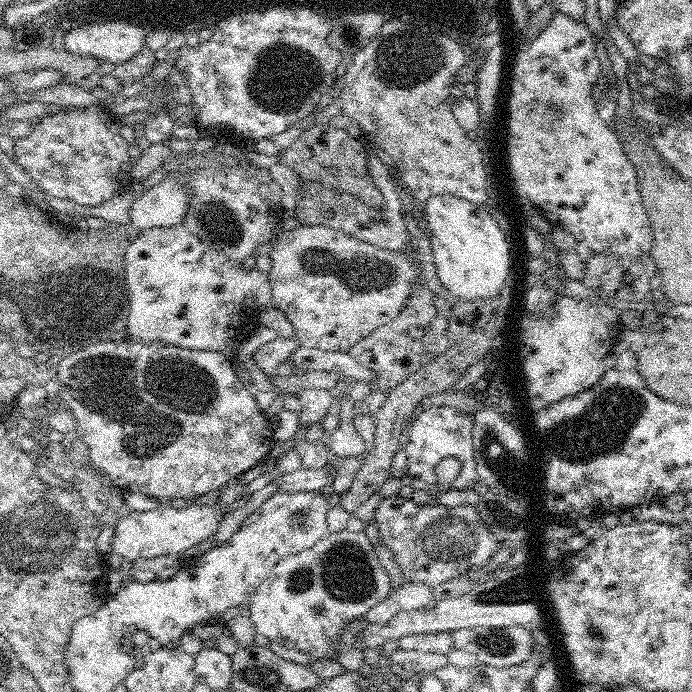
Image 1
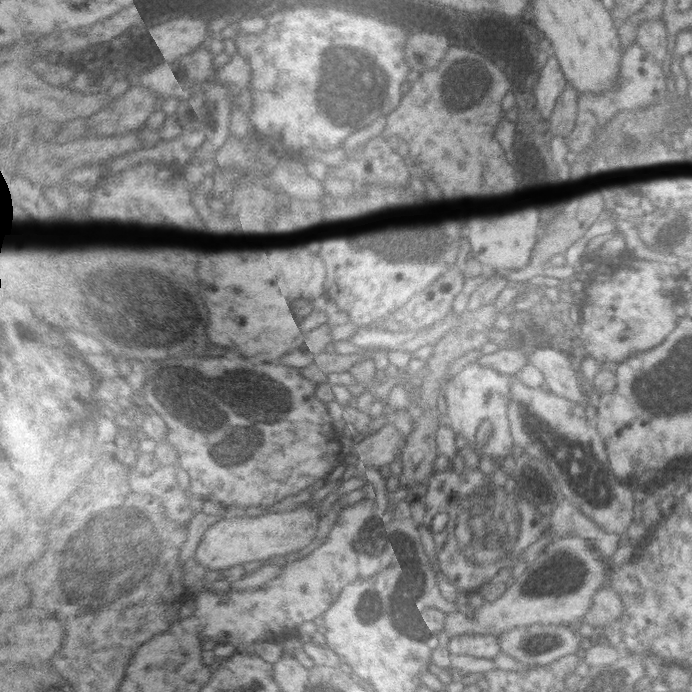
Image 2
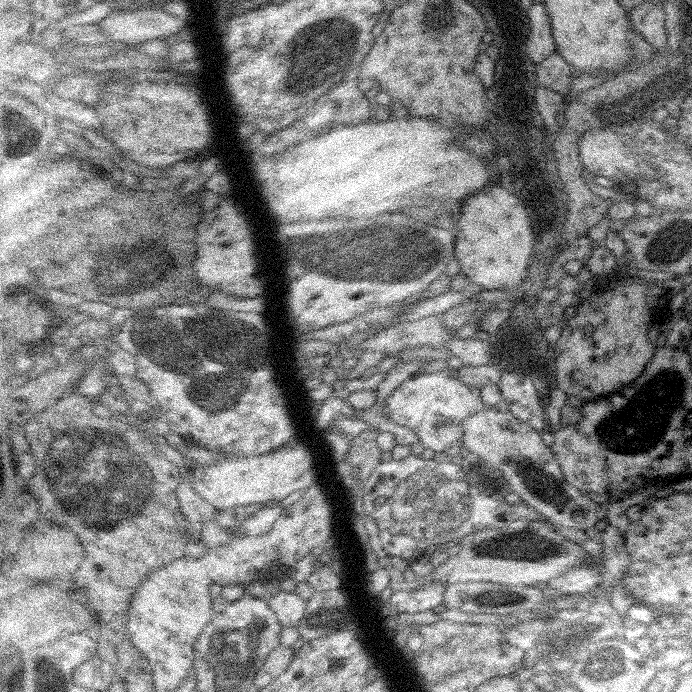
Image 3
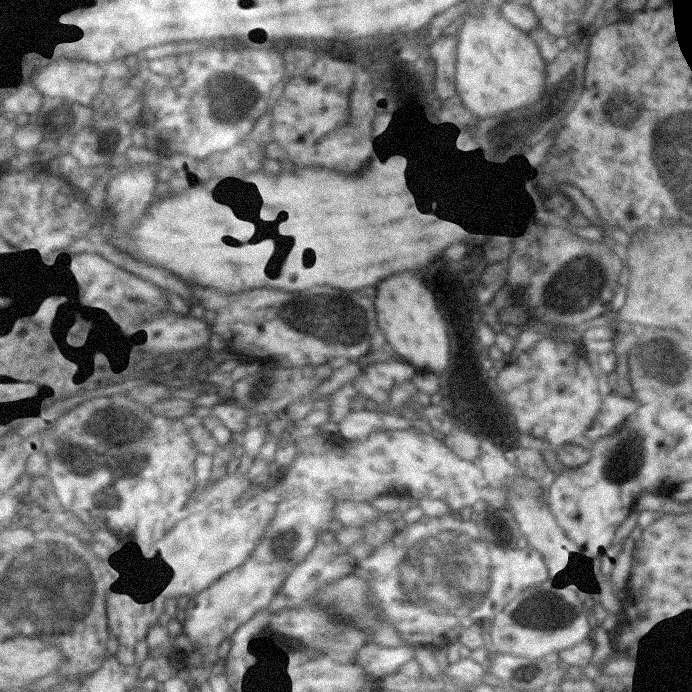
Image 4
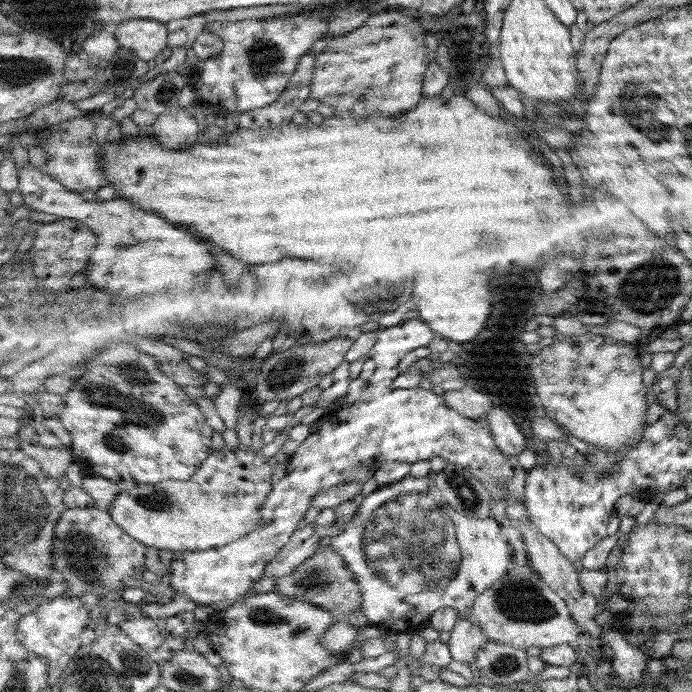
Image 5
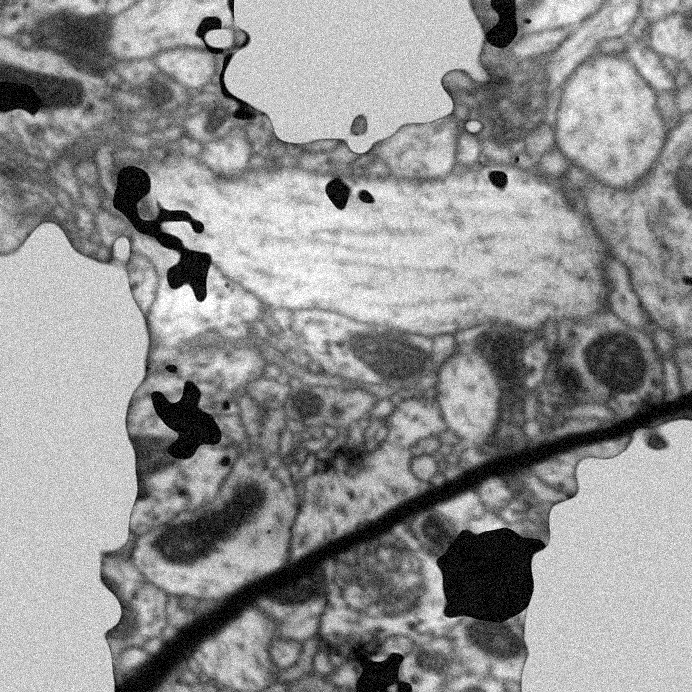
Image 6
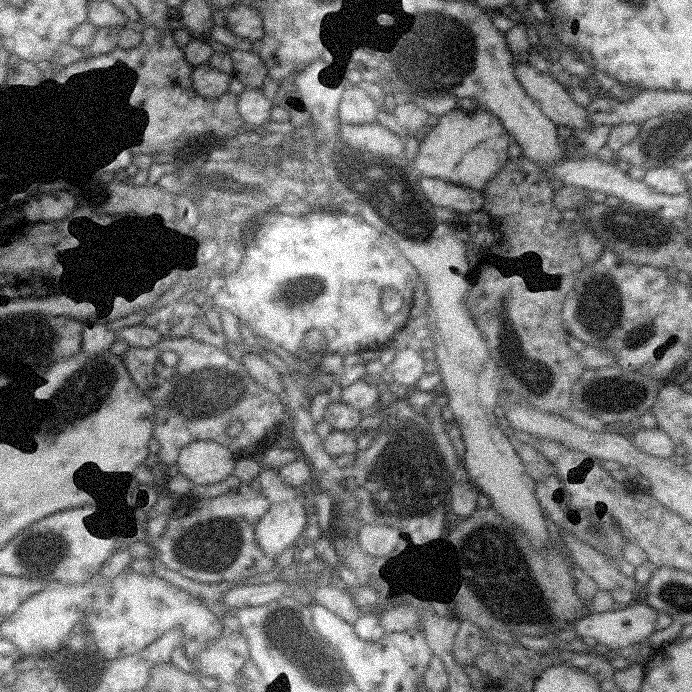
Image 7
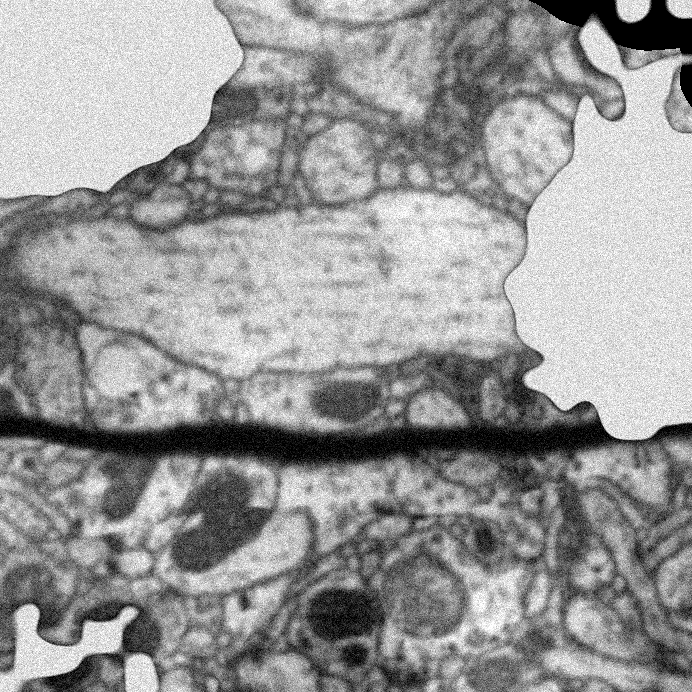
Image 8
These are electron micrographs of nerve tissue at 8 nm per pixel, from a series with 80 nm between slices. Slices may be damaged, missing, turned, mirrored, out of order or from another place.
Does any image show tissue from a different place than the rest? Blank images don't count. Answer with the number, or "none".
7

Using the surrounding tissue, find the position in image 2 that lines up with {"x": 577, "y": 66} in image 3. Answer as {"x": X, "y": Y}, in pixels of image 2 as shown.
{"x": 587, "y": 102}

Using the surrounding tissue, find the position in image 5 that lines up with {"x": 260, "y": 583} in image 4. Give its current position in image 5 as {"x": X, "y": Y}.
{"x": 251, "y": 558}

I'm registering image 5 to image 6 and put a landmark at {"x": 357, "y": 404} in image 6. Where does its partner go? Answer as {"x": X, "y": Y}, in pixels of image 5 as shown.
{"x": 342, "y": 349}

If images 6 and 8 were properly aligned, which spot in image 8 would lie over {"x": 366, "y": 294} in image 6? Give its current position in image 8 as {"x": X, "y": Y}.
{"x": 302, "y": 335}

